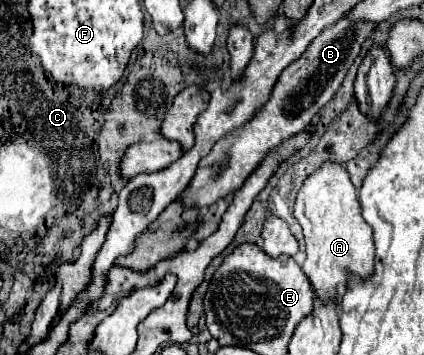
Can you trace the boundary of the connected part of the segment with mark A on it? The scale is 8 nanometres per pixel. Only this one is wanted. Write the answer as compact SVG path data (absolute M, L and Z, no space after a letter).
M324 163L308 177L298 191L294 217L302 225L306 239L306 259L302 263L302 271L312 281L320 301L340 301L340 293L346 289L350 275L364 279L374 273L372 229L360 215L358 193L342 165Z

